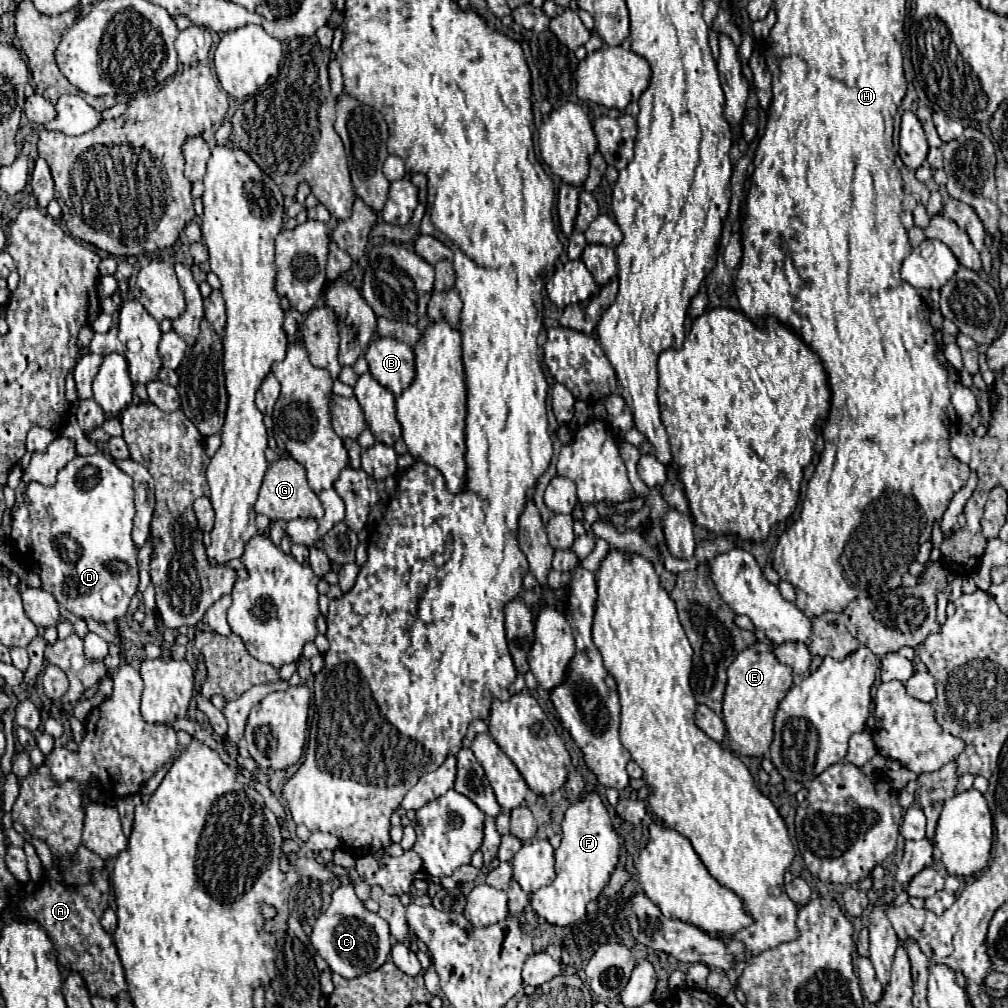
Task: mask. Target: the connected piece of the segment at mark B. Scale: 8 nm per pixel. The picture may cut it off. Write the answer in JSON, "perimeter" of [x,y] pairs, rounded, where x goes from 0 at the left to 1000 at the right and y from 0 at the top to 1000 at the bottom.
{"perimeter":[[[373,335],[363,347],[367,371],[387,389],[397,393],[409,379],[409,345],[391,335]]]}

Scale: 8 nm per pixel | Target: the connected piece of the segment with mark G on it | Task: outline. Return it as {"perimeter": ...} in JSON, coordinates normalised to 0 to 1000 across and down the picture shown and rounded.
{"perimeter":[[[290,454],[274,456],[266,462],[252,506],[254,506],[254,510],[266,512],[270,518],[292,516],[292,514],[319,514],[321,512],[321,506],[319,506],[315,492],[308,486],[306,478],[304,478],[302,464]]]}

